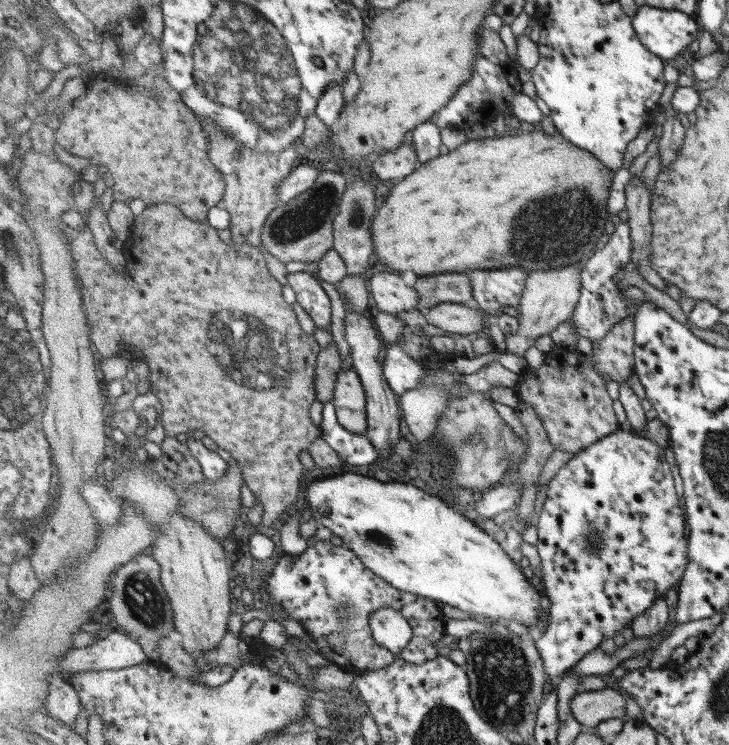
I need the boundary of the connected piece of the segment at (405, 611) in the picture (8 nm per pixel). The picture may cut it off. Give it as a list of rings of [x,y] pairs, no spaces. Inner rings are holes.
[[[325,541],[311,544],[301,555],[287,554],[283,551],[281,555],[277,556],[277,563],[265,582],[266,584],[262,586],[264,590],[269,592],[269,595],[283,608],[283,612],[287,614],[288,618],[296,620],[316,643],[321,662],[333,663],[344,671],[356,674],[386,668],[398,658],[422,664],[440,656],[441,649],[437,647],[437,642],[445,640],[445,620],[443,620],[442,611],[435,606],[435,601],[393,587],[363,563],[359,559],[359,555],[349,546],[335,546],[333,542]],[[379,608],[399,610],[414,630],[411,643],[403,648],[400,654],[381,647],[373,639],[369,620],[370,615]]]

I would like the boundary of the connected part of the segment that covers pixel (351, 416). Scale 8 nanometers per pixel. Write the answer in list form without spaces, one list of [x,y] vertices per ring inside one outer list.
[[[357,370],[339,373],[333,405],[343,428],[355,434],[367,434],[367,394]]]

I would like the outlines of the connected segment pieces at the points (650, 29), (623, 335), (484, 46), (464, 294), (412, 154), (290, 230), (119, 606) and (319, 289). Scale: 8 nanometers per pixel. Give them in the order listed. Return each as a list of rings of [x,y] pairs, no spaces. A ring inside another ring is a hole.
[[[647,4],[638,8],[635,16],[633,16],[633,22],[635,31],[637,31],[638,37],[642,39],[643,44],[653,54],[670,62],[675,56],[684,54],[690,47],[695,47],[702,34],[695,15],[687,14],[685,11],[667,10],[663,7],[653,7]]]
[[[633,313],[613,326],[603,340],[592,343],[591,354],[565,350],[559,345],[558,355],[549,351],[538,369],[527,367],[524,371],[525,383],[515,390],[516,395],[520,404],[531,404],[541,416],[556,450],[579,453],[620,430],[607,384],[611,380],[623,381],[635,373],[635,332]]]
[[[487,25],[479,31],[479,44],[481,53],[475,57],[473,77],[459,87],[455,97],[432,118],[442,130],[449,127],[465,130],[475,124],[489,124],[495,116],[514,115],[513,98],[521,92],[521,80],[517,72],[518,61],[509,56],[507,46],[497,31],[489,29]]]
[[[451,271],[450,273],[427,274],[416,277],[412,283],[421,295],[418,310],[423,307],[434,307],[442,302],[476,306],[472,278],[468,278],[465,273]]]
[[[410,132],[397,151],[376,156],[372,170],[384,182],[396,182],[410,176],[419,166],[419,156],[414,146],[413,134]]]
[[[321,170],[312,190],[307,190],[295,200],[278,206],[267,219],[262,230],[262,245],[281,263],[301,262],[317,263],[329,250],[334,249],[333,222],[339,212],[340,198],[349,190],[350,185],[345,176]]]
[[[138,555],[121,566],[111,585],[110,609],[121,629],[134,637],[145,649],[149,660],[159,660],[159,642],[165,636],[175,635],[174,611],[162,582],[162,566],[152,555]]]
[[[304,271],[289,273],[287,280],[296,295],[295,302],[311,315],[319,329],[325,330],[333,322],[333,306],[325,288],[311,273]]]

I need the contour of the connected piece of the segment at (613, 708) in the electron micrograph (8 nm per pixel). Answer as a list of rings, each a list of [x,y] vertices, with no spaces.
[[[619,689],[581,692],[573,698],[572,711],[581,724],[596,727],[606,720],[623,719],[627,714],[627,700],[628,696]]]

